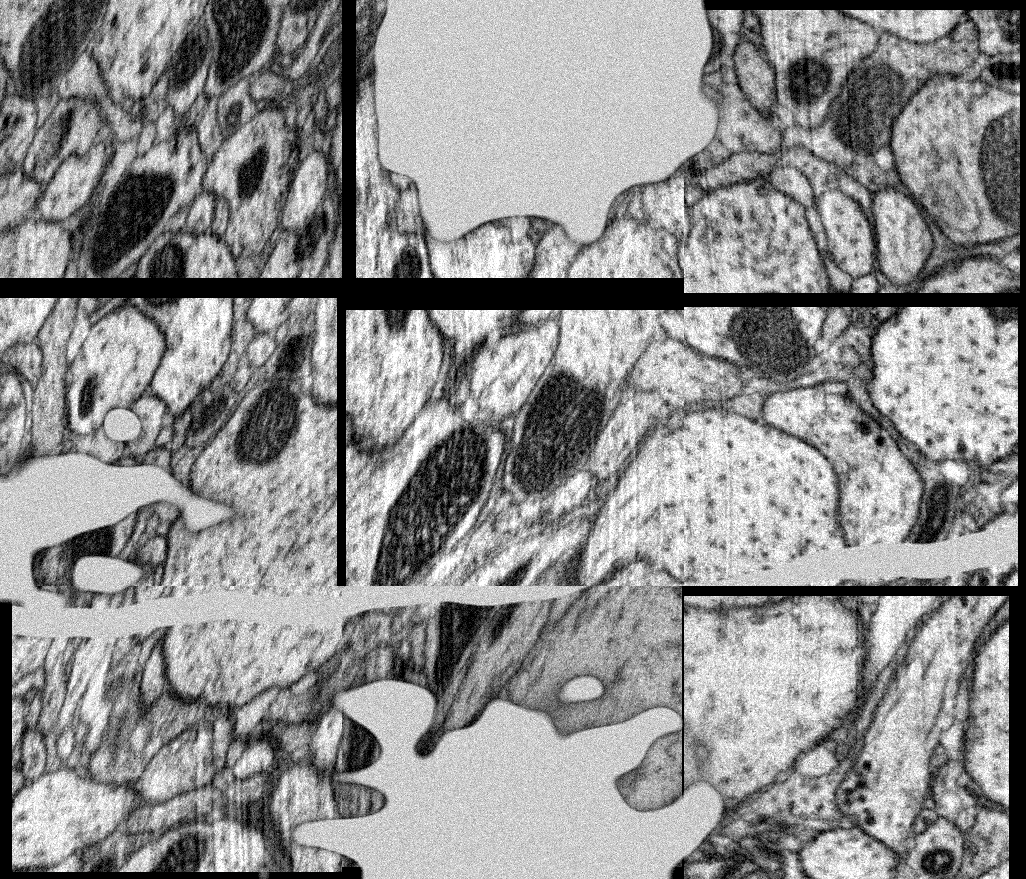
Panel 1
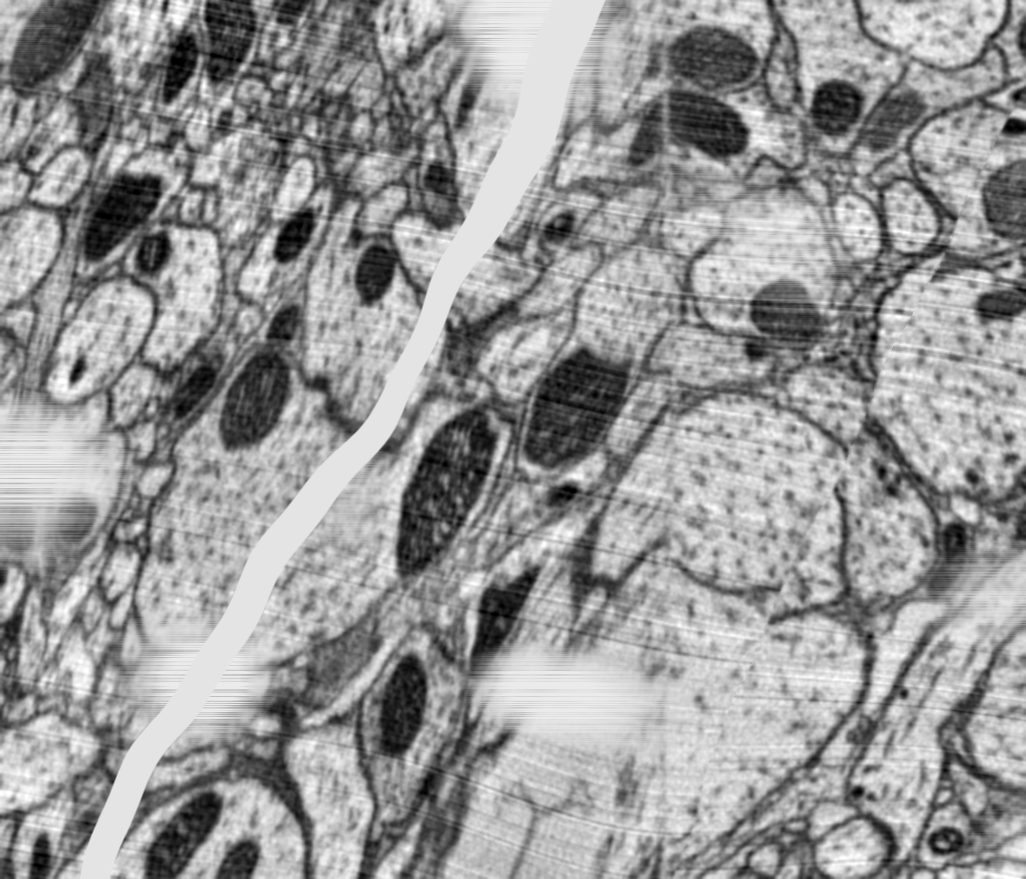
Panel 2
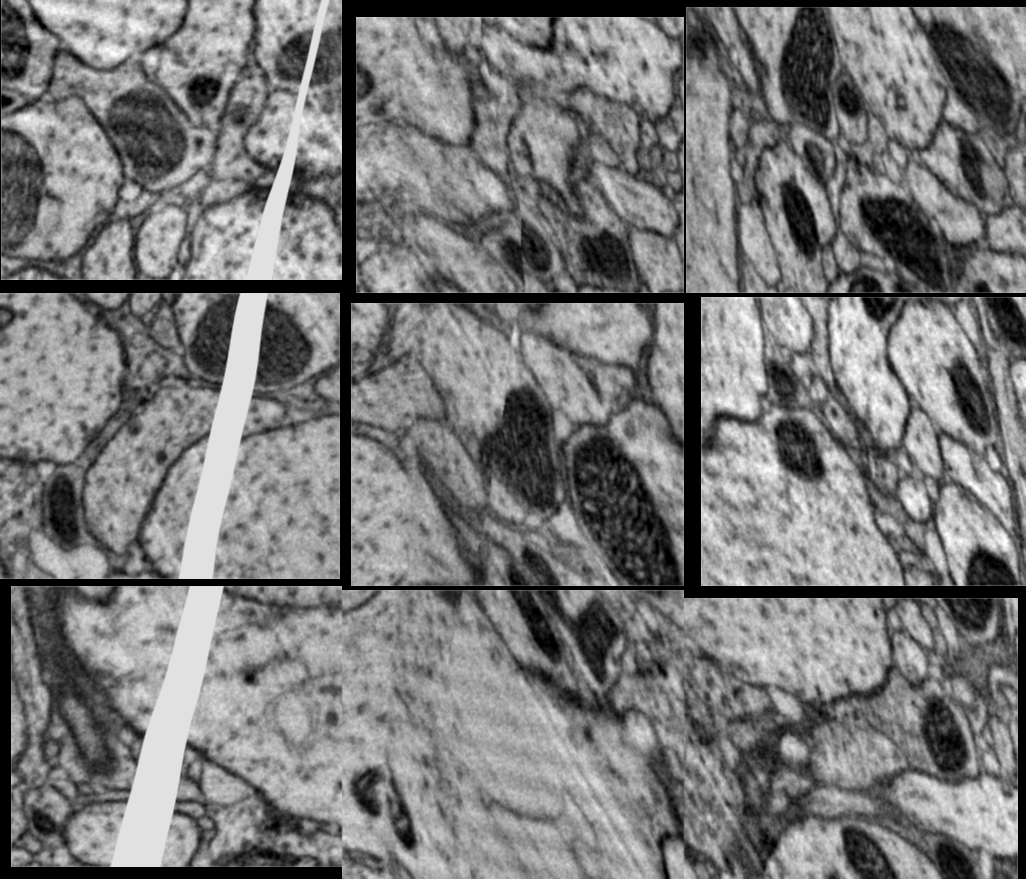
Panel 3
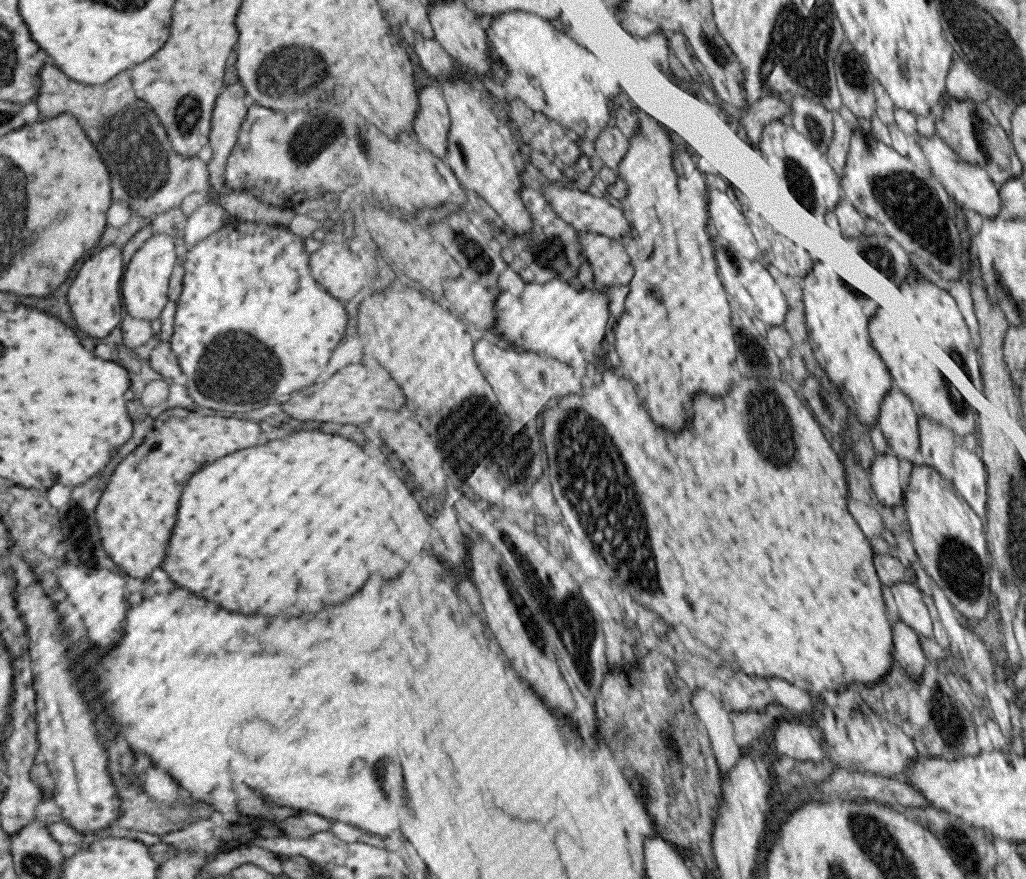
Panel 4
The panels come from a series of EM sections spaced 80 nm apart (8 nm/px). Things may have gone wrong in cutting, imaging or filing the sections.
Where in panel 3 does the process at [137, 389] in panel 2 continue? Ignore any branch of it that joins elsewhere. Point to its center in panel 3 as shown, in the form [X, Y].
[923, 443]

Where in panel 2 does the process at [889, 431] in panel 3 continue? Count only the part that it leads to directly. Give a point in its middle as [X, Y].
[181, 263]

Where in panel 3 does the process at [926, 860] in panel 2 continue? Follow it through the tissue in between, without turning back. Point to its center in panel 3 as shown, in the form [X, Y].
[45, 810]

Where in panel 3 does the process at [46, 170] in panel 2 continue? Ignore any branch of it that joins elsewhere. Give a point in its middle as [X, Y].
[963, 224]

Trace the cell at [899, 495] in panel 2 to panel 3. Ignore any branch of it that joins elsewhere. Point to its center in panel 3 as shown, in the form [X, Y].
[118, 490]

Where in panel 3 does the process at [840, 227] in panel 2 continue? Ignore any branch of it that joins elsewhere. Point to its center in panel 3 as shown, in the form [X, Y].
[160, 233]

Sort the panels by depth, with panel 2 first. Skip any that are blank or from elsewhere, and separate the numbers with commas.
2, 1, 4, 3

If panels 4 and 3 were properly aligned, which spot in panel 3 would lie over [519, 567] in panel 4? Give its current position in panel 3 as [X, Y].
[536, 577]

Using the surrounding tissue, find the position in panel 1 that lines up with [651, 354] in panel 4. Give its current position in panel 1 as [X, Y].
[398, 376]

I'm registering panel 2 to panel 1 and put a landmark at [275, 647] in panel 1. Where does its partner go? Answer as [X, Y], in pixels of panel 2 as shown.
[278, 627]

